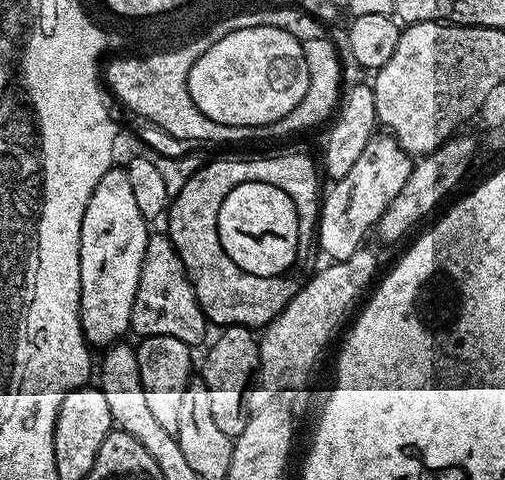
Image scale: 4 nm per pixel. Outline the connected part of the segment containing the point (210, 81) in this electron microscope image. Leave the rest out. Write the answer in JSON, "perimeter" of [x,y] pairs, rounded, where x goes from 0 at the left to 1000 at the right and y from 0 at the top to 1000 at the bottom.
{"perimeter":[[[505,54],[483,67],[448,67],[438,83],[420,85],[398,110],[398,119],[378,138],[374,148],[374,194],[402,238],[420,250],[436,250],[450,263],[481,263],[483,267],[515,267],[521,254],[547,254],[592,213],[600,213],[600,196],[608,196],[612,148],[604,119],[604,94],[580,81],[576,71],[550,67],[537,54]]]}

